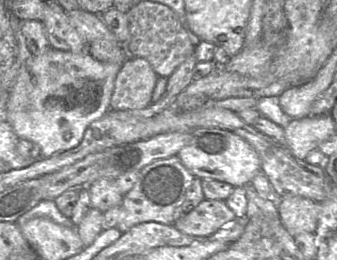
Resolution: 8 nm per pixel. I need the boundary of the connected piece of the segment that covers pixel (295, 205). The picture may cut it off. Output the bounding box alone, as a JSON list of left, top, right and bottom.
[278,196,320,238]

